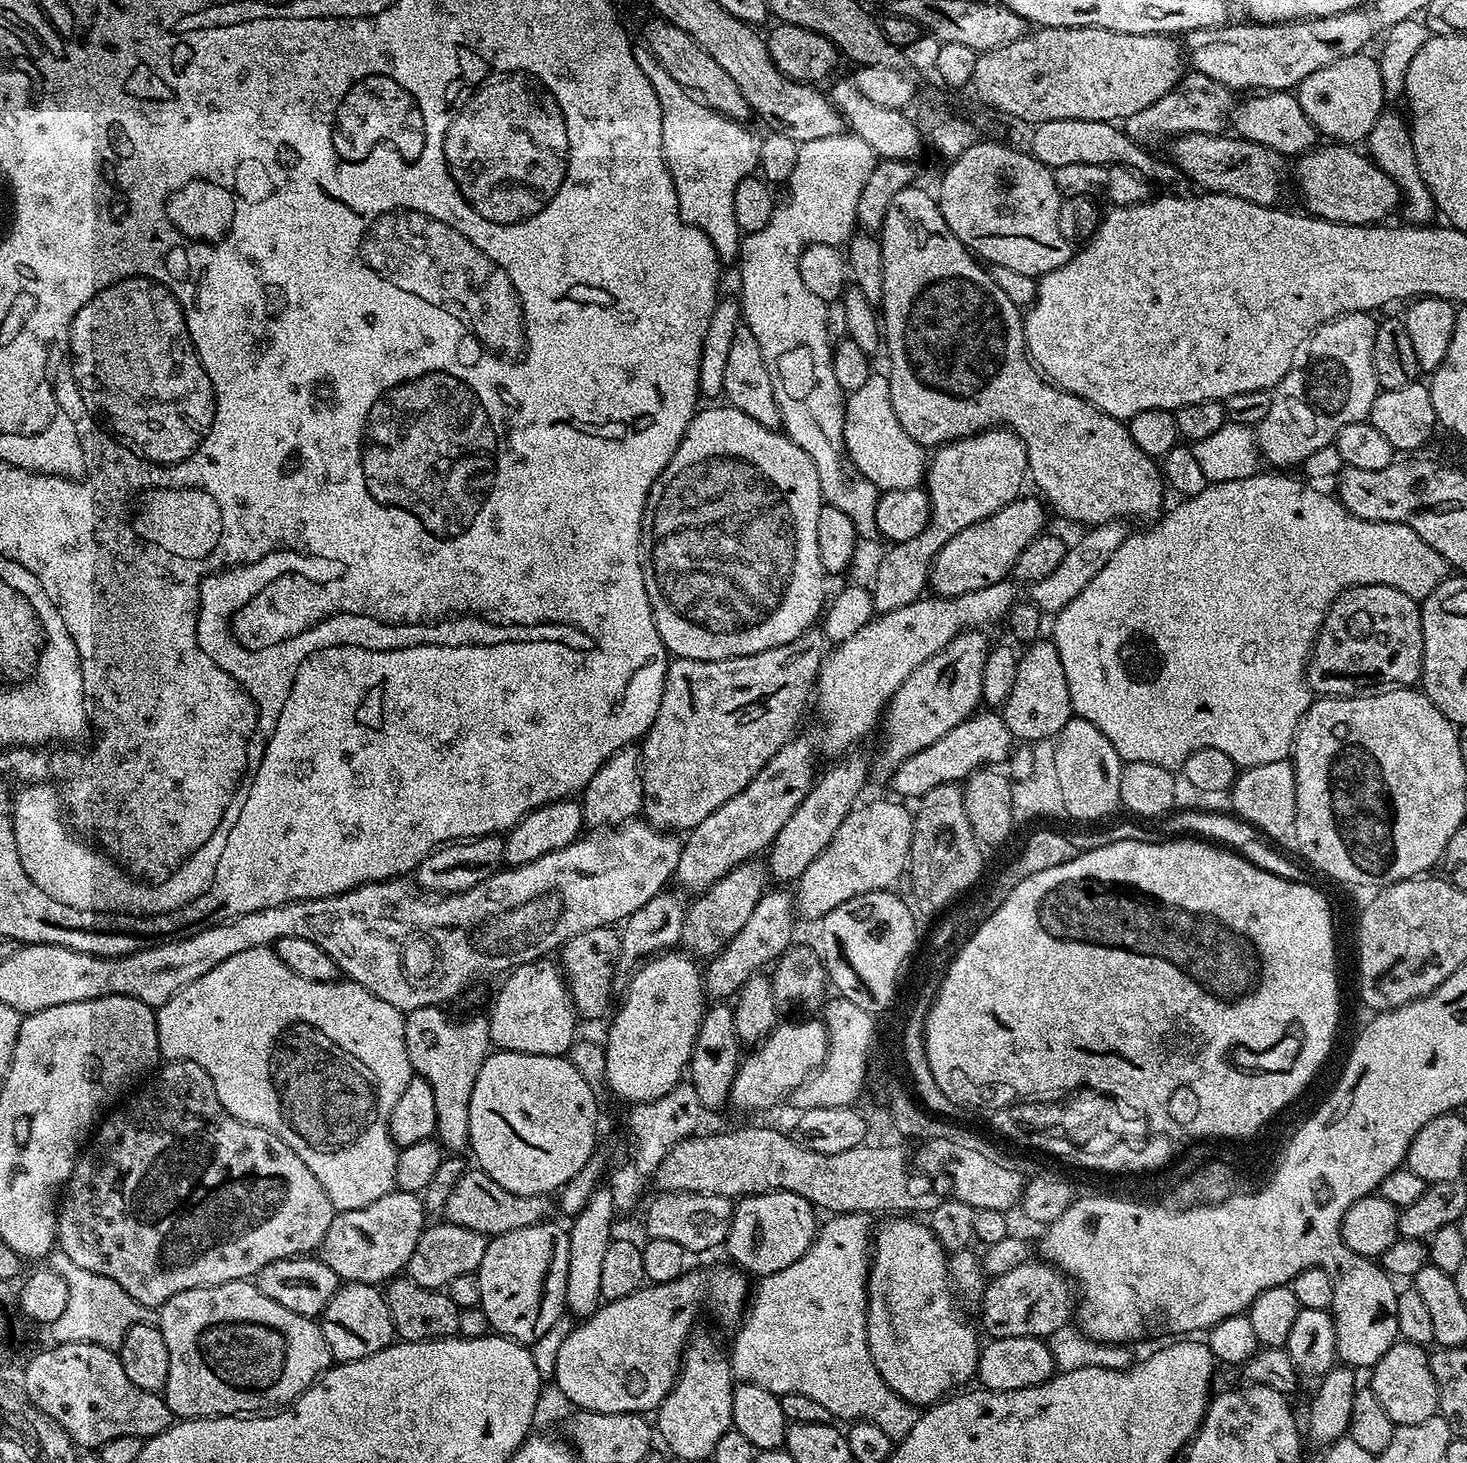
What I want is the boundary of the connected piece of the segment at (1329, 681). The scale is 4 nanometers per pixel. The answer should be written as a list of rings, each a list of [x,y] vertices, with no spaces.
[[[1359,584],[1356,588],[1345,590],[1330,606],[1312,646],[1306,675],[1308,686],[1317,697],[1355,696],[1361,690],[1372,690],[1377,686],[1415,685],[1420,679],[1423,661],[1420,604],[1402,594],[1402,590],[1394,590],[1394,586]]]

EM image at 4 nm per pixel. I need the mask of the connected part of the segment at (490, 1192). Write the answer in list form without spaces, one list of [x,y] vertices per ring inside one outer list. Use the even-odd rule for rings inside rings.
[[[465,1170],[462,1178],[458,1178],[458,1186],[450,1190],[450,1198],[446,1198],[443,1219],[449,1224],[466,1226],[466,1230],[481,1232],[489,1238],[501,1236],[510,1230],[522,1230],[526,1226],[543,1224],[549,1219],[548,1211],[554,1204],[548,1196],[523,1196],[510,1194],[510,1190],[498,1186],[494,1178],[479,1170]]]

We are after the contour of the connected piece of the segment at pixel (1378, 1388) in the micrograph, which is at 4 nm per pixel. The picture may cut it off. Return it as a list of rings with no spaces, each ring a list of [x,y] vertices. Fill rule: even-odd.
[[[1397,1342],[1370,1369],[1372,1393],[1376,1395],[1378,1402],[1382,1402],[1382,1410],[1390,1414],[1393,1424],[1397,1426],[1426,1422],[1426,1418],[1437,1415],[1440,1406],[1438,1386],[1434,1382],[1428,1357],[1429,1353],[1419,1344]]]

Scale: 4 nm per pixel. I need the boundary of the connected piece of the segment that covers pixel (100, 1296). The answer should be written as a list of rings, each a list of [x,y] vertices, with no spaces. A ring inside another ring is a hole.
[[[59,1250],[51,1253],[50,1266],[66,1280],[66,1287],[70,1290],[62,1318],[50,1326],[50,1332],[56,1335],[57,1341],[65,1344],[97,1344],[116,1350],[122,1338],[126,1338],[126,1330],[130,1330],[130,1326],[153,1323],[153,1309],[130,1298],[130,1294],[126,1294],[126,1290],[122,1290],[114,1278],[74,1266],[74,1262],[70,1262],[70,1258],[66,1258],[66,1254]]]

